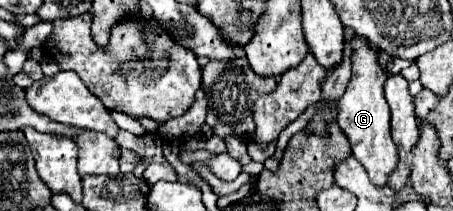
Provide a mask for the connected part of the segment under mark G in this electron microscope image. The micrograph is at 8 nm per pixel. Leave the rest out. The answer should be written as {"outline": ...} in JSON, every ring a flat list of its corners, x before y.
{"outline":[[355,38,353,40,353,78,349,82,347,92,337,102,337,124,347,134,353,156,365,166,369,178,373,184,383,186,387,184,387,176,393,172,397,164,397,148,389,134,389,106,383,96,383,84,387,80,387,74,377,64,377,52,369,48,367,40]]}

